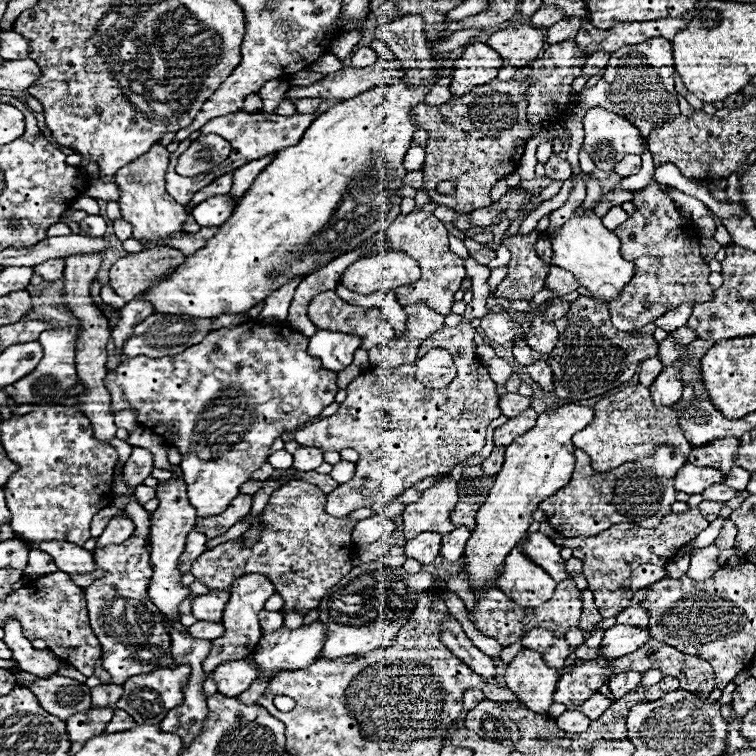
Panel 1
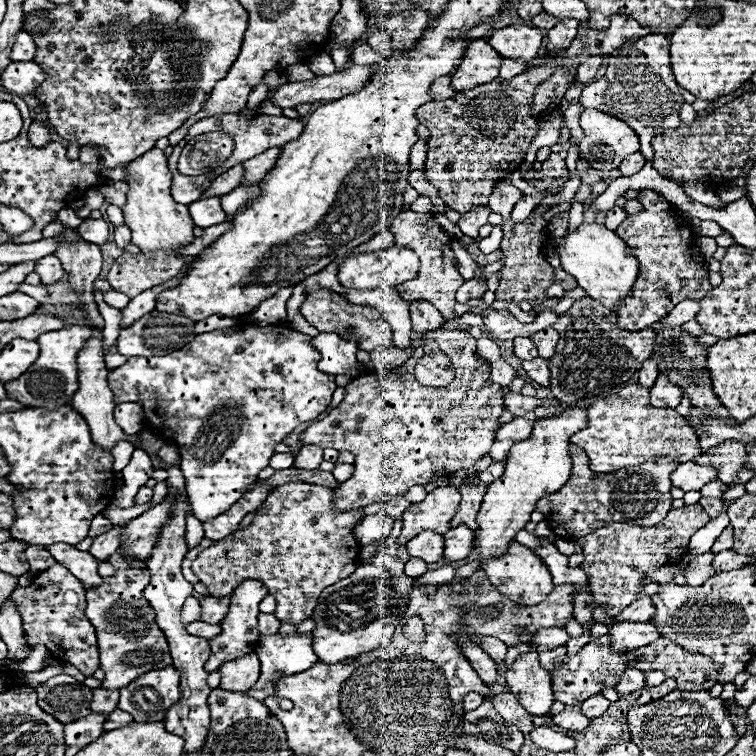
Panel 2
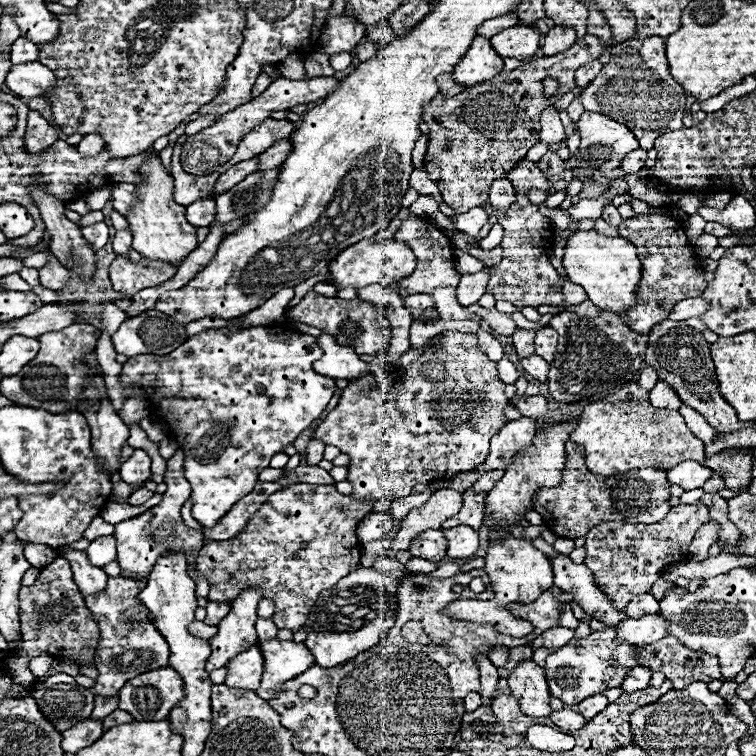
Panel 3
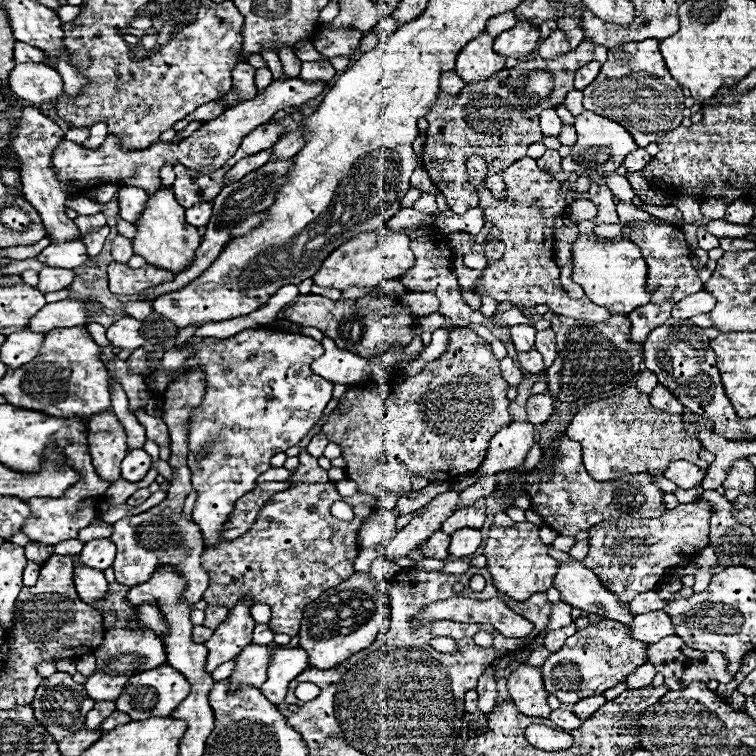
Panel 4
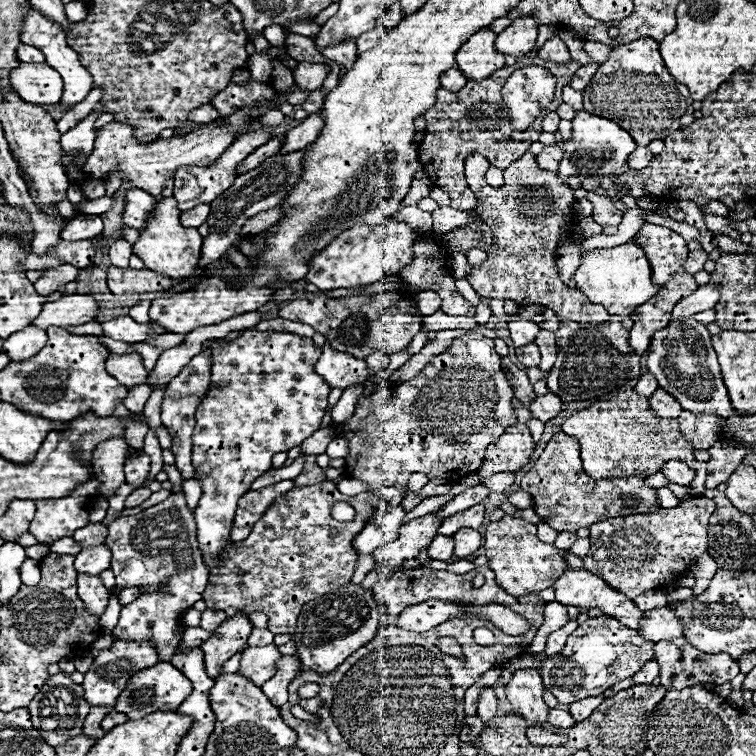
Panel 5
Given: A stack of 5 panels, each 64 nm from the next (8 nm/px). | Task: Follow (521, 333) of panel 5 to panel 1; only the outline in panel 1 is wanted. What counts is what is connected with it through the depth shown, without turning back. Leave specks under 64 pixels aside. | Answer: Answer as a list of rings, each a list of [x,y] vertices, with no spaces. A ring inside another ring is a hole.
[[[518,340],[518,342],[514,344],[514,360],[516,360],[518,364],[528,366],[528,364],[540,360],[540,358],[544,358],[544,356],[542,356],[540,352],[532,350],[532,348],[526,344],[526,340]]]

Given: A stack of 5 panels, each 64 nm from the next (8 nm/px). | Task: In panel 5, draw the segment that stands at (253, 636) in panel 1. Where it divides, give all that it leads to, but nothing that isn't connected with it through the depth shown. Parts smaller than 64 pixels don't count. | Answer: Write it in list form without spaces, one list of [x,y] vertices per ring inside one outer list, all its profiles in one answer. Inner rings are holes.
[[[238,614],[238,616],[228,618],[226,622],[222,622],[216,628],[216,634],[212,634],[200,646],[200,650],[204,652],[206,672],[208,672],[210,678],[220,676],[224,662],[246,646],[246,640],[248,640],[250,632],[252,632],[252,624],[248,622],[246,616]]]

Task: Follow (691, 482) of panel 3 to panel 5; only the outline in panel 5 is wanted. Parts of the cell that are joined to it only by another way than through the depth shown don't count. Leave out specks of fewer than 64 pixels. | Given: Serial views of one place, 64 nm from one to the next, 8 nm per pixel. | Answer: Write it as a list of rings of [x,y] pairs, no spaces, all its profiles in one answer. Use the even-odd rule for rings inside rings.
[[[672,460],[672,462],[664,462],[660,472],[670,480],[676,482],[680,486],[690,486],[692,478],[694,478],[694,470],[690,470],[682,460]]]

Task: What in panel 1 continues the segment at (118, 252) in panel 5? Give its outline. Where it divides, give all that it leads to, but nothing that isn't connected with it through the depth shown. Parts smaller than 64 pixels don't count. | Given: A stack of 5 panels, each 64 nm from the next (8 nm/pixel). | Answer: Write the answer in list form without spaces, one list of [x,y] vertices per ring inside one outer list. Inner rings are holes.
[[[120,218],[114,222],[114,234],[118,236],[120,242],[124,242],[124,240],[132,238],[132,226],[128,226],[128,222],[124,222],[124,218]]]

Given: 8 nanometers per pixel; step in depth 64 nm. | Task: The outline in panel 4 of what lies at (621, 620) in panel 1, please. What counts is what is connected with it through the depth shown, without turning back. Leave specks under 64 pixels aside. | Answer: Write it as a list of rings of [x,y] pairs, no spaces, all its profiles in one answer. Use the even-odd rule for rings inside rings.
[[[650,590],[650,592],[646,592],[646,594],[636,596],[628,606],[630,606],[630,610],[632,610],[634,614],[644,614],[644,612],[662,610],[662,608],[666,606],[666,602],[668,602],[668,600],[662,600],[662,598],[658,596],[658,592]]]

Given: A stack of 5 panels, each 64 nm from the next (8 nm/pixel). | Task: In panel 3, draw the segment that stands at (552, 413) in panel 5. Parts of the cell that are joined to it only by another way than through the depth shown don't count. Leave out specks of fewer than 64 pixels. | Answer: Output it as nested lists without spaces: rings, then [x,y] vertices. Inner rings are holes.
[[[514,396],[510,402],[512,402],[512,404],[522,412],[522,416],[526,416],[526,418],[540,420],[540,418],[544,418],[546,412],[548,412],[548,400],[546,400],[544,396],[528,396],[528,398],[518,398],[518,396]]]

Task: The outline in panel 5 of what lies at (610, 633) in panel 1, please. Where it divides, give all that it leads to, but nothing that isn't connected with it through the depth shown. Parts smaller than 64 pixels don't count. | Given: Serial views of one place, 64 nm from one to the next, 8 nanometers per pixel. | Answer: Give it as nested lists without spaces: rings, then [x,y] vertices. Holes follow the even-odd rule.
[[[654,608],[644,612],[644,622],[640,628],[640,634],[644,638],[660,642],[660,640],[672,640],[684,636],[684,624],[670,608]]]

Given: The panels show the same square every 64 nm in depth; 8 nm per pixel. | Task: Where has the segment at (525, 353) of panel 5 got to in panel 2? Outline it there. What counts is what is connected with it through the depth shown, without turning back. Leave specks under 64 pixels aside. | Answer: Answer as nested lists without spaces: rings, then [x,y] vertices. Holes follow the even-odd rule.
[[[532,358],[530,362],[522,362],[522,368],[526,370],[526,374],[538,382],[540,386],[548,386],[550,384],[550,370],[548,370],[548,360],[544,358]]]

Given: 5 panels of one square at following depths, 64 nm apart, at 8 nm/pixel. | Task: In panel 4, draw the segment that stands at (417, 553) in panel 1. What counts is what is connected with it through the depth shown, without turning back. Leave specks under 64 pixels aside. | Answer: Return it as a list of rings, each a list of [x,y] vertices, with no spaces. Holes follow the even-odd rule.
[[[440,530],[438,534],[432,534],[432,538],[424,546],[420,546],[426,558],[436,558],[436,560],[446,560],[450,556],[448,548],[450,548],[450,536]]]

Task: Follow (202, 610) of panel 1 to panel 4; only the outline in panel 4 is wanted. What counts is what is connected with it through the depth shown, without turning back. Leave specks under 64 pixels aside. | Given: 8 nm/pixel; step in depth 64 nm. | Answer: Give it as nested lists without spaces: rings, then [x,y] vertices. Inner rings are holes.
[[[206,606],[206,618],[204,618],[204,626],[216,630],[228,616],[228,610],[222,610],[222,606]]]

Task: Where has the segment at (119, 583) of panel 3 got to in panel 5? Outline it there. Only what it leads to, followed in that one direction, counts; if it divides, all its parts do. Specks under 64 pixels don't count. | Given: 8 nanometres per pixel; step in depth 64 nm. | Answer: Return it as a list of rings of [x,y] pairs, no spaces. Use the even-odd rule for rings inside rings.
[[[114,640],[110,648],[102,650],[96,658],[94,658],[94,664],[90,666],[90,670],[84,674],[84,682],[82,682],[82,688],[84,688],[84,698],[90,706],[106,706],[106,708],[114,708],[116,704],[116,698],[120,696],[120,692],[124,690],[128,678],[138,672],[138,670],[144,670],[148,666],[154,666],[158,664],[158,654],[156,654],[156,648],[148,642],[124,642],[124,640]]]

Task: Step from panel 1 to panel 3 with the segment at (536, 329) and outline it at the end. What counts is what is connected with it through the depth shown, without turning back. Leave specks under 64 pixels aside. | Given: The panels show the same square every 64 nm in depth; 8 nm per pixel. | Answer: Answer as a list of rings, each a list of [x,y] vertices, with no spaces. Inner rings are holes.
[[[542,328],[536,332],[536,354],[540,354],[546,362],[554,360],[556,338],[558,338],[558,334],[552,328]]]

